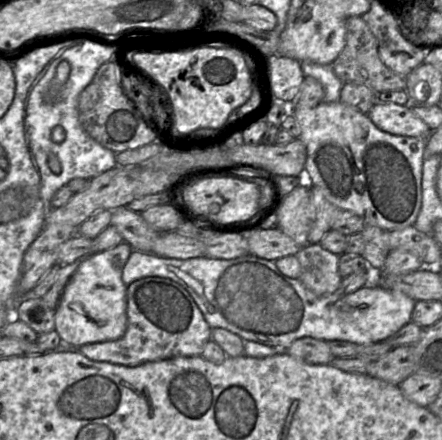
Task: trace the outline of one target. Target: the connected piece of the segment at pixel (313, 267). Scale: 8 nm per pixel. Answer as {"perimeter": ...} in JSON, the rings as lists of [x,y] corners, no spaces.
{"perimeter":[[[320,243],[302,247],[296,257],[301,267],[299,276],[300,282],[317,296],[324,296],[335,293],[341,283],[341,276],[338,272],[339,256],[326,249]]]}

